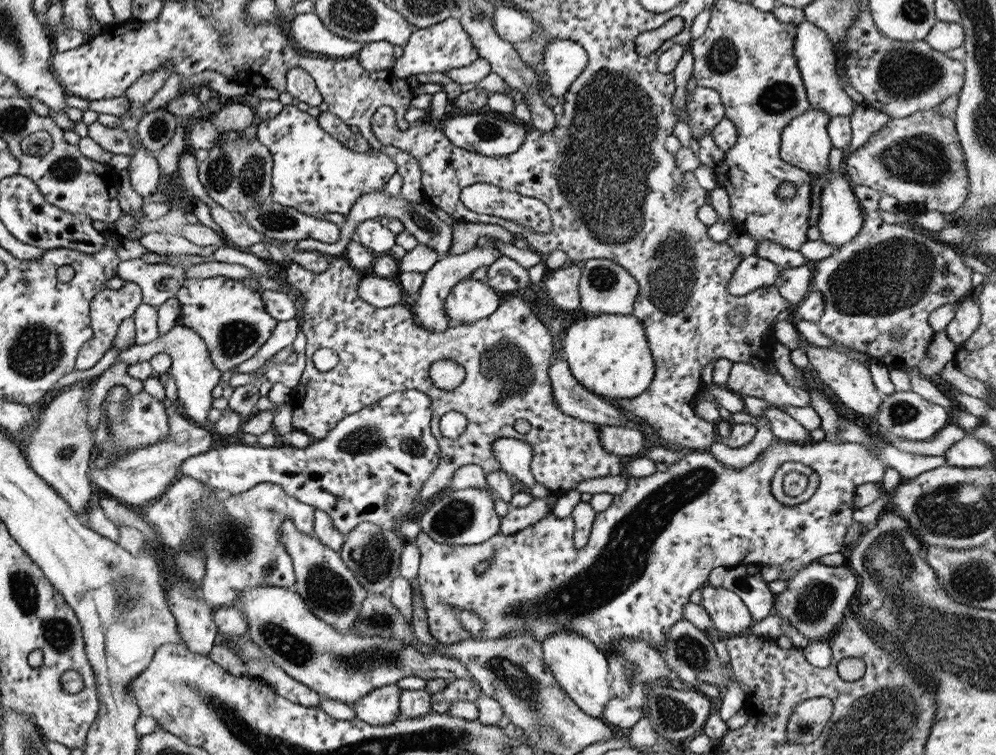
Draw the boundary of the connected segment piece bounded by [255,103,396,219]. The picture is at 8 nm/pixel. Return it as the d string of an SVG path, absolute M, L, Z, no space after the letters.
M294 103L283 106L277 116L262 120L255 128L256 140L267 148L272 160L270 200L312 218L320 219L330 213L346 216L360 196L375 190L384 190L387 180L396 172L393 160L385 156L385 153L375 150L369 153L347 150L335 138L319 128L316 118L297 110Z

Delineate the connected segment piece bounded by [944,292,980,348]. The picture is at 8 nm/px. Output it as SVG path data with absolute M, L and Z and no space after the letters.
M974 292L963 295L957 300L953 318L944 328L949 342L959 348L978 327L980 319L979 307L977 307Z

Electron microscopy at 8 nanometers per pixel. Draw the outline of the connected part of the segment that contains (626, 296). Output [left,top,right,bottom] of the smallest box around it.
[579,258,638,314]

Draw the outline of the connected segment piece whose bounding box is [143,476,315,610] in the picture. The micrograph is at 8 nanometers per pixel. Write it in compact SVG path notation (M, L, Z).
M177 476L161 496L144 508L143 519L157 531L157 540L165 548L191 553L200 547L205 565L204 578L200 582L200 598L216 610L225 610L233 608L246 589L263 586L291 589L294 584L294 570L289 554L279 540L279 526L285 518L289 518L297 532L312 536L314 514L315 509L312 506L285 494L277 484L260 482L249 490L226 494L221 499L211 499L207 485L189 476Z

